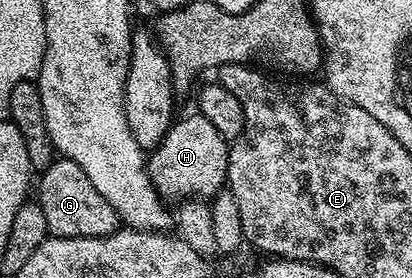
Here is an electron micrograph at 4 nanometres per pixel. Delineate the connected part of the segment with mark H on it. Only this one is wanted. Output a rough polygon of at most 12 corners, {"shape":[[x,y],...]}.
{"shape":[[200,112],[147,158],[162,199],[209,200],[230,143]]}

